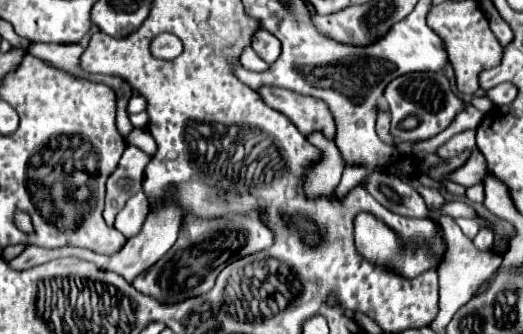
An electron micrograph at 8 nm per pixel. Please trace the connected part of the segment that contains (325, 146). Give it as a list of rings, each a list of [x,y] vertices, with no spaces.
[[[311,132],[309,142],[321,150],[322,158],[321,164],[311,170],[311,178],[307,178],[307,194],[323,194],[323,190],[335,190],[344,169],[344,160],[335,140],[321,132]]]

